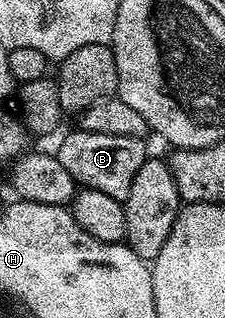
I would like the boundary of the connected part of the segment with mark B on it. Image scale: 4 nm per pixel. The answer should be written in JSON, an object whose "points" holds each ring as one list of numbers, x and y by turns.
{"points":[[76,128,57,148,57,156,61,167,73,175,73,179,84,189,105,191,105,195,113,195,113,199,124,202,133,186,133,179,140,171,141,165,149,158,147,141,142,137,126,137,125,135,97,135,81,128]]}

